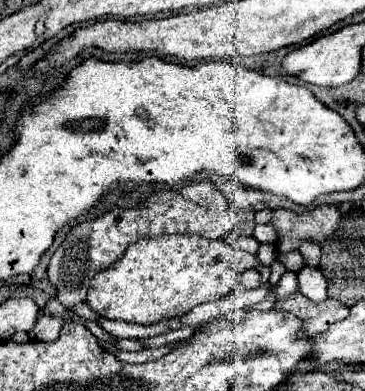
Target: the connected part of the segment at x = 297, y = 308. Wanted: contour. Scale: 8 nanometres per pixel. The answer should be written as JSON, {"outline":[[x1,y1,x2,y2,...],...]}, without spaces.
{"outline":[[294,292,290,296,286,296,284,302,276,302,274,304,276,310,286,310,292,312,296,318,300,318,304,322,304,334,320,334,324,332,330,324,344,320,348,316,348,306,342,304,340,300,334,298,326,298,324,302,312,302,308,298,304,298,300,292]]}

